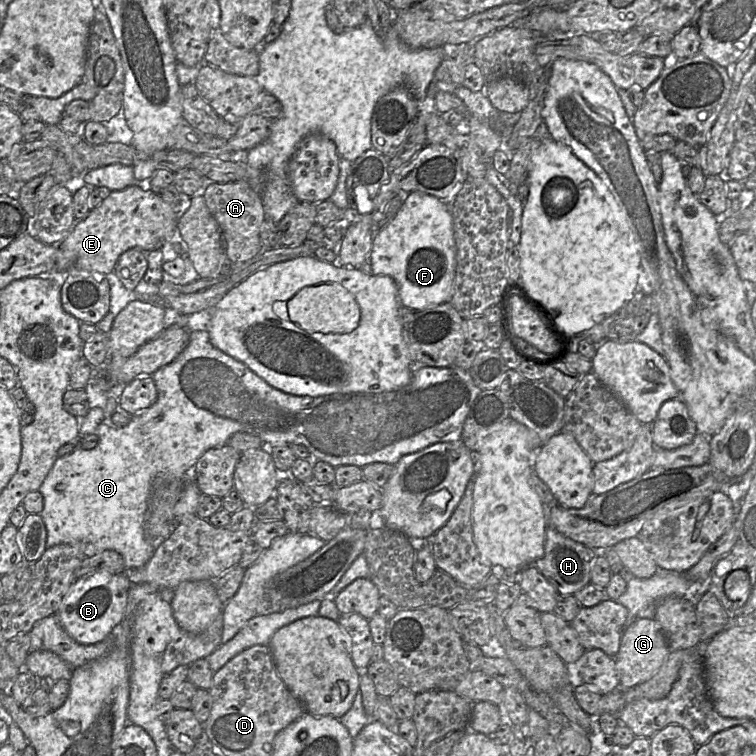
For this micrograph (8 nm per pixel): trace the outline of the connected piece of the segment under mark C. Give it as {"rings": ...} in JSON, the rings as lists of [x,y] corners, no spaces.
{"rings":[[[205,330],[190,332],[189,342],[181,354],[174,361],[161,367],[151,376],[157,388],[157,399],[152,406],[142,412],[134,414],[130,422],[123,427],[116,427],[110,422],[110,419],[104,419],[104,422],[98,425],[95,432],[99,438],[96,447],[89,450],[75,448],[70,454],[56,459],[39,489],[44,498],[44,506],[40,516],[43,519],[47,530],[47,548],[58,544],[80,546],[84,557],[92,557],[99,552],[110,549],[115,550],[122,555],[125,569],[142,567],[149,561],[155,550],[155,547],[148,540],[150,506],[156,501],[155,482],[157,482],[158,479],[185,480],[187,475],[191,473],[197,460],[207,450],[227,444],[233,434],[237,432],[246,432],[257,435],[269,449],[275,446],[301,444],[309,450],[314,461],[326,462],[334,468],[342,465],[355,465],[363,468],[364,466],[375,462],[395,465],[404,455],[418,452],[433,444],[461,441],[462,429],[466,417],[474,400],[482,391],[474,383],[468,370],[457,367],[442,368],[416,366],[413,369],[410,383],[403,388],[390,392],[336,393],[319,397],[295,396],[272,387],[250,370],[245,364],[214,347],[211,343],[208,331]]]}

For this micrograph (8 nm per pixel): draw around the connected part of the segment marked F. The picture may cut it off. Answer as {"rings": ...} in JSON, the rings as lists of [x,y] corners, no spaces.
{"rings":[[[410,192],[396,216],[387,226],[375,233],[369,263],[373,275],[389,276],[394,280],[401,306],[420,311],[449,303],[455,279],[456,242],[453,218],[447,203],[432,195]]]}

